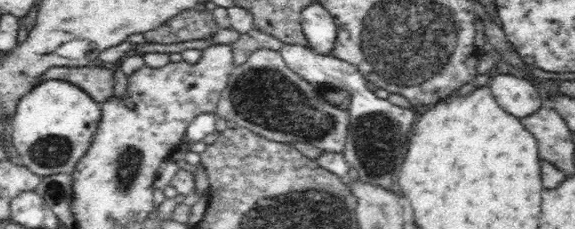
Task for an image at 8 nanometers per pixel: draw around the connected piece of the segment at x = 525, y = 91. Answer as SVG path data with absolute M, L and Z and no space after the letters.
M504 70L495 76L488 88L497 104L518 118L526 117L545 105L530 82L510 71Z

